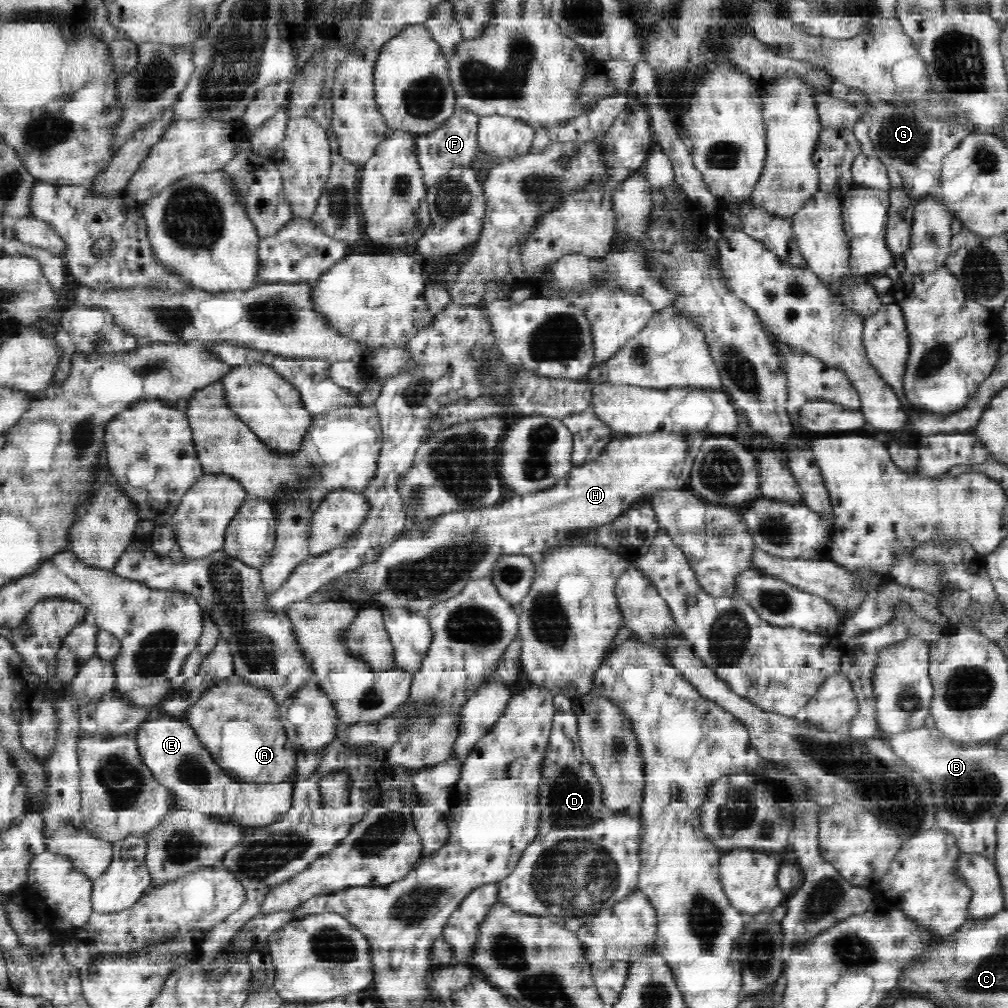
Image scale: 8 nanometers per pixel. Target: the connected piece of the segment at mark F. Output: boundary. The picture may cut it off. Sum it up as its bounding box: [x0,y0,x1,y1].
[417,107,484,192]

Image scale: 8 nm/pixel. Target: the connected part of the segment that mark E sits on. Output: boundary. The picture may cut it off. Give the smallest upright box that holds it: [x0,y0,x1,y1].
[134,714,293,826]

